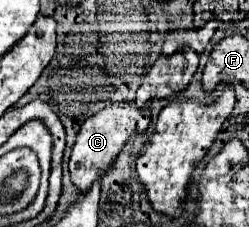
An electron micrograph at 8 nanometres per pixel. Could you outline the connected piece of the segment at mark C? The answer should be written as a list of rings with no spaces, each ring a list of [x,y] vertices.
[[[113,101],[99,113],[91,115],[81,123],[81,129],[77,131],[77,139],[73,145],[73,153],[69,159],[69,171],[71,171],[71,181],[79,191],[89,189],[89,185],[111,167],[113,159],[121,151],[123,143],[131,139],[135,133],[143,133],[151,123],[151,113],[147,107],[137,107],[133,101]]]

